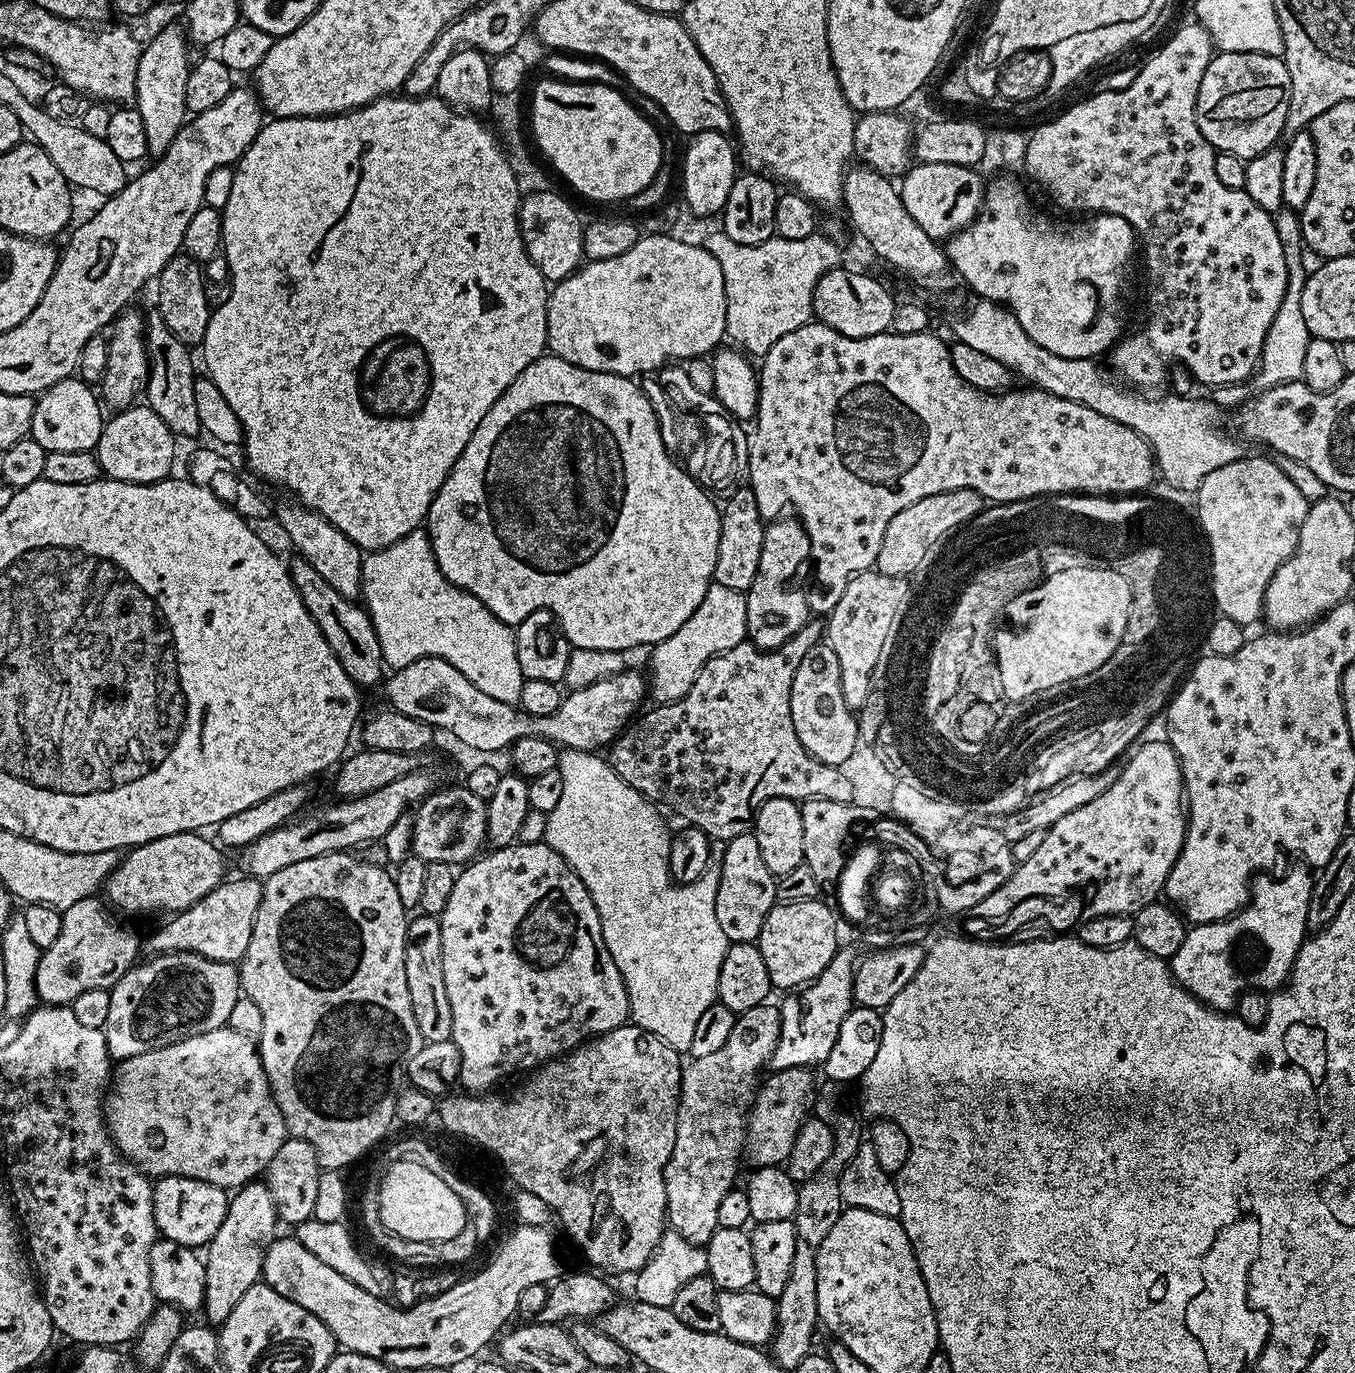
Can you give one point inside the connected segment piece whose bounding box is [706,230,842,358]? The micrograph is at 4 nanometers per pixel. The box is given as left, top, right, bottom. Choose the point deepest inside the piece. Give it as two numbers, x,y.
773,282

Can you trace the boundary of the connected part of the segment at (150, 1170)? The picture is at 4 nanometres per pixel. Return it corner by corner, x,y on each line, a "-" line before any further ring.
222,1027
218,1030
210,1030
206,1034
200,1034
194,1038
186,1038
177,1044
166,1046
160,1052
155,1053
147,1061
148,1069
141,1076
128,1080
120,1088
116,1101
110,1104
110,1131
112,1139
115,1140
121,1152
128,1157
132,1163
143,1168
149,1177
159,1178
161,1176
185,1176
186,1178
198,1178
204,1182
210,1182
214,1186
225,1190
239,1190
245,1184
251,1184
257,1179
256,1176
267,1169
268,1164
278,1154
282,1142
289,1139
288,1121
285,1120
283,1110
276,1093
272,1089
272,1083
268,1080
268,1074
264,1069
264,1063
260,1060
260,1050
257,1041
246,1034
238,1034
233,1028

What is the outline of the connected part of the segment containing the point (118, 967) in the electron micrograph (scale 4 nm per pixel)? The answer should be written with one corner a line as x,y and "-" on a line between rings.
90,895
82,902
74,902
74,906
63,909
62,930
54,946
41,951
36,995
44,1004
68,1006
74,998
78,998
78,994
82,994
82,990
111,990
137,963
139,956
136,955
141,955
141,937
136,937
128,928
119,928
108,917
105,901
96,899
100,898

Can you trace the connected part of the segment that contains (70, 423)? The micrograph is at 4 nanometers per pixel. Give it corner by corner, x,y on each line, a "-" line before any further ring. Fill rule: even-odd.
69,378
39,393
35,397
35,402
30,439
38,442
38,446
42,446
45,452
54,450
86,450
90,452
95,449
98,438
104,429
106,416
100,413
102,404
93,385
87,384
79,378

